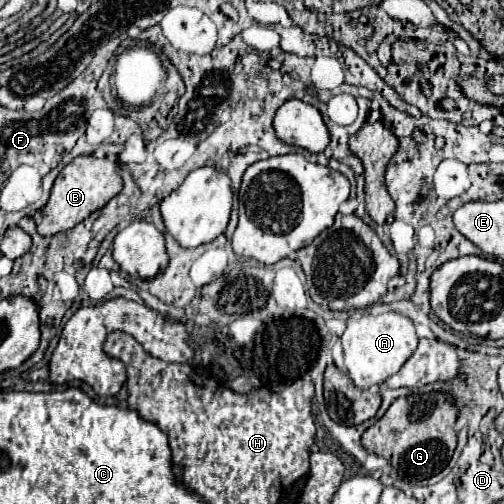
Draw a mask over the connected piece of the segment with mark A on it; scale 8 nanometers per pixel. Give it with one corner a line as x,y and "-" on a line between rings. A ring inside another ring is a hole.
362,311
358,315
352,315
346,321
346,331
340,337
344,347
344,359
346,359
346,371
352,377
354,385
360,389
368,389
372,385
384,383
390,375
394,375
408,357
416,351
418,335
414,331
414,325
408,317
400,313
368,313

